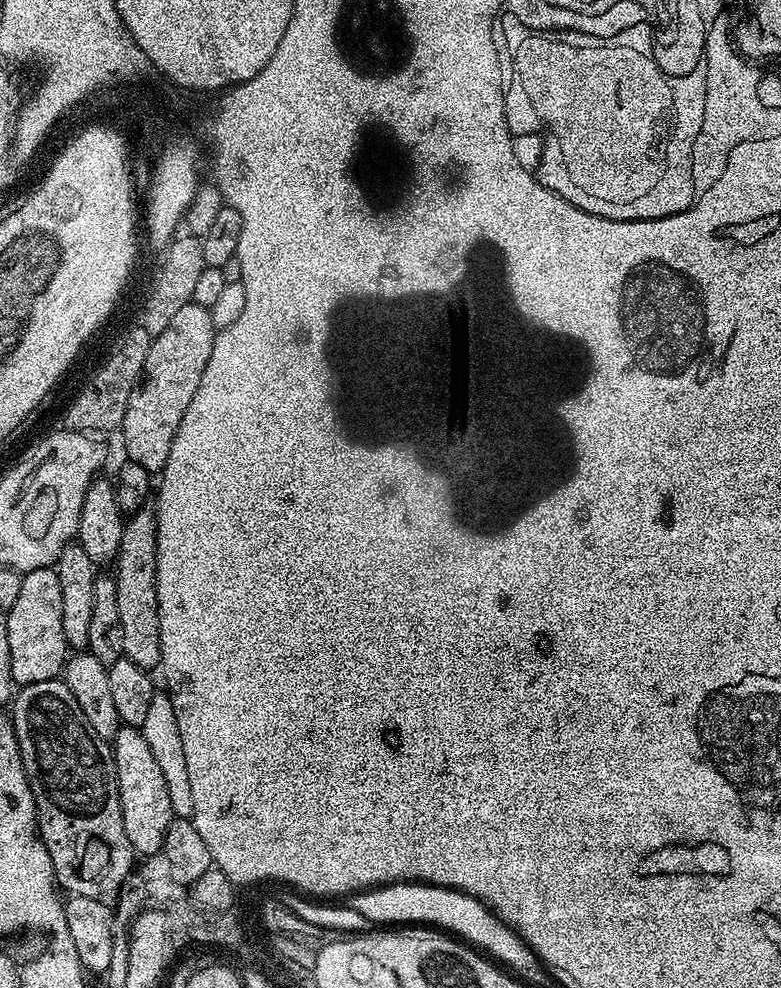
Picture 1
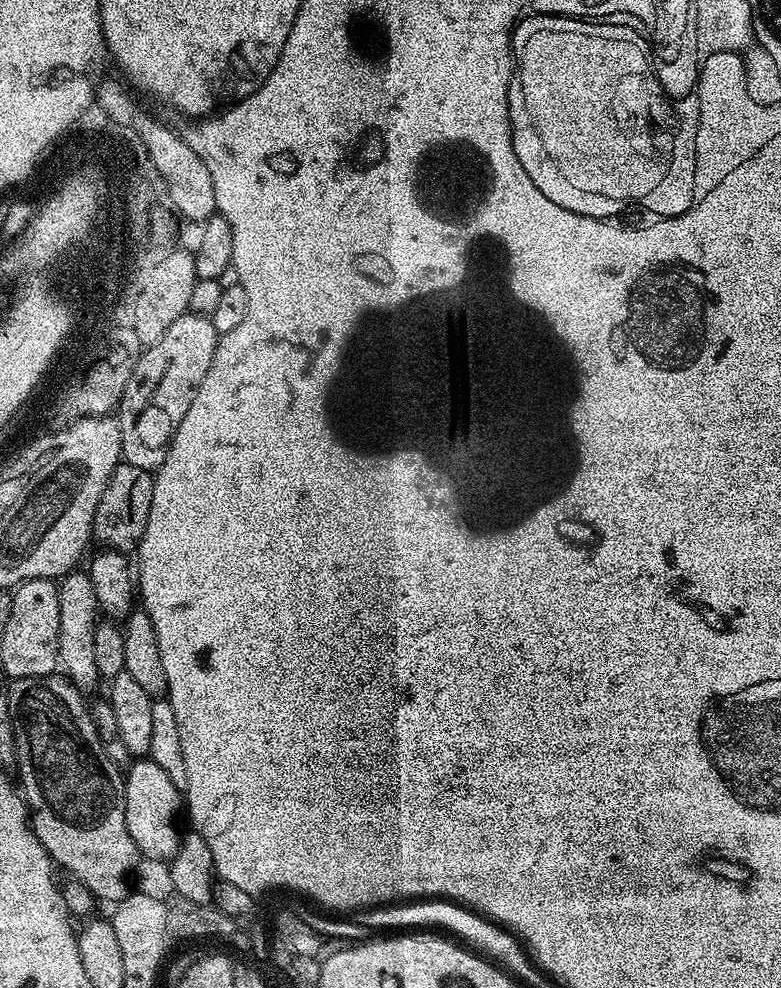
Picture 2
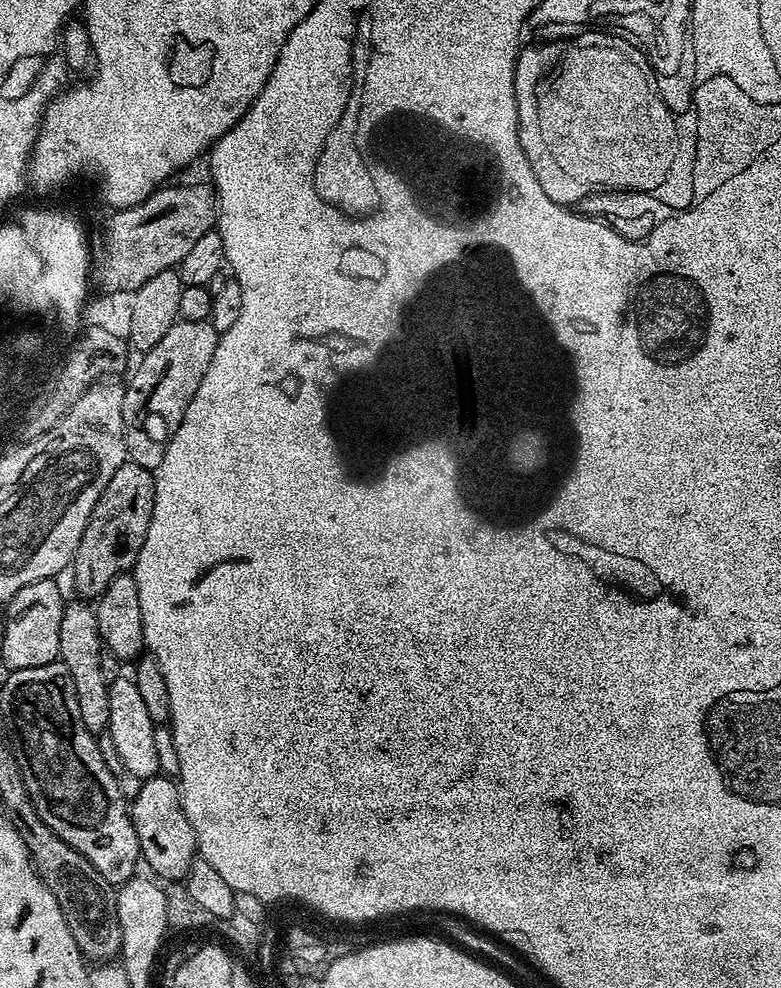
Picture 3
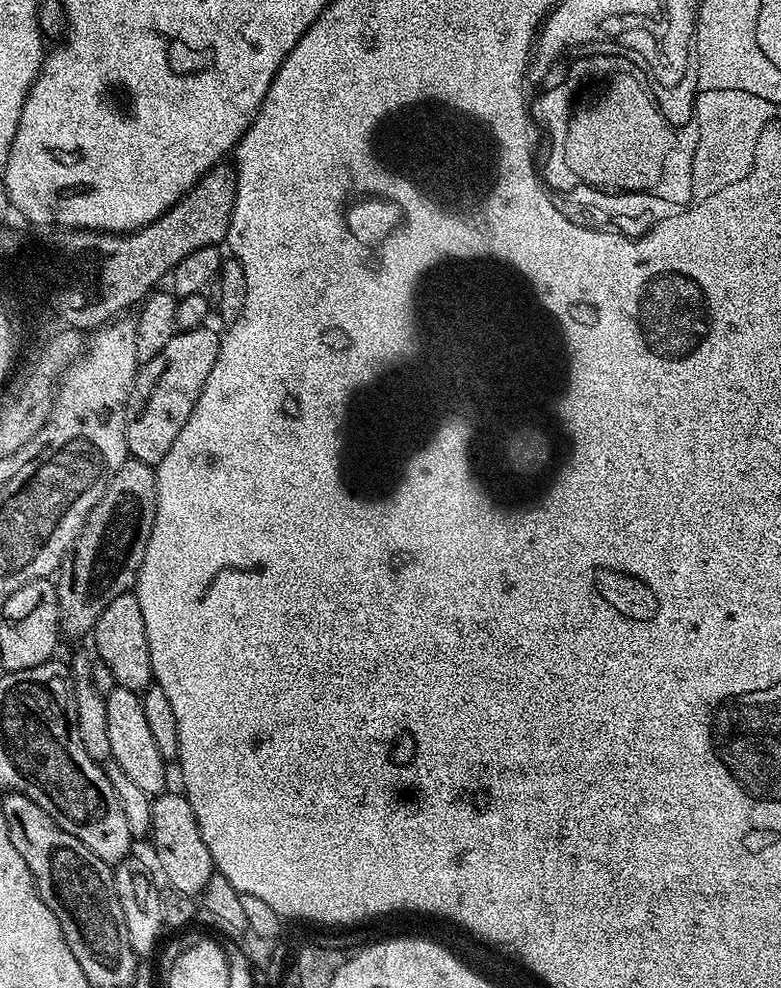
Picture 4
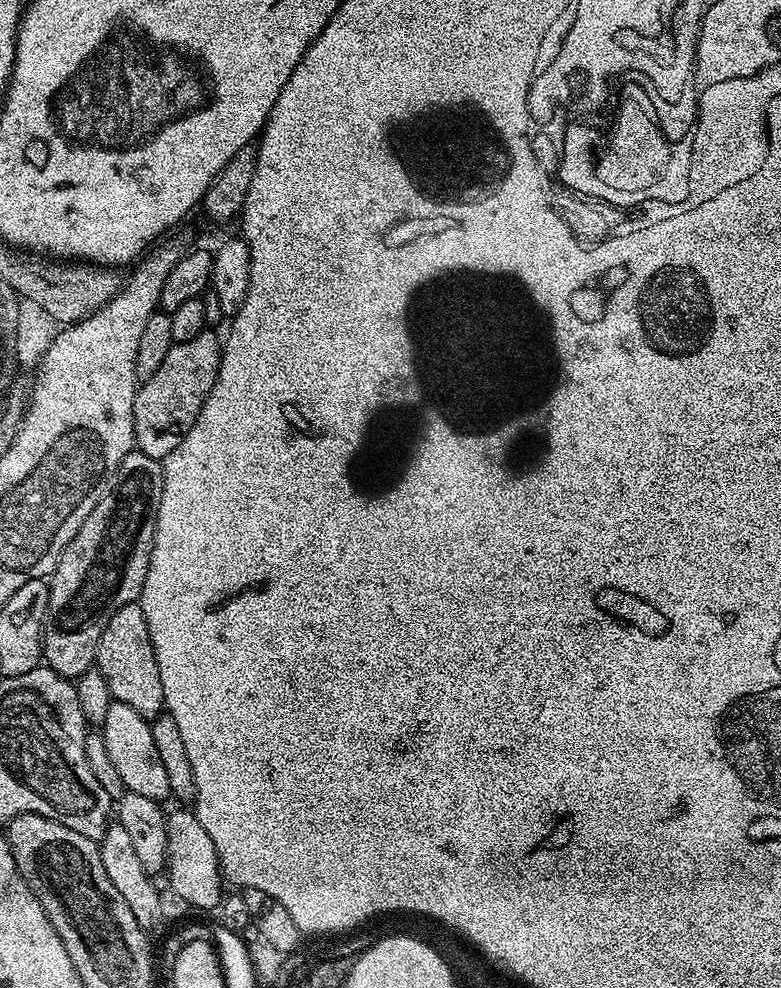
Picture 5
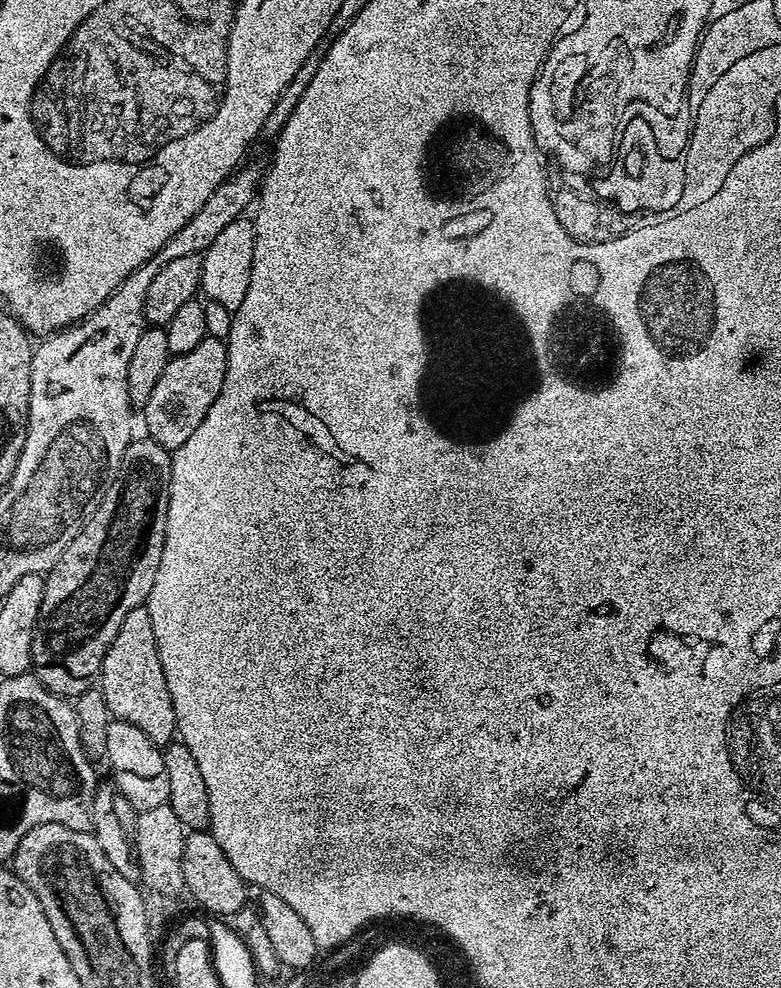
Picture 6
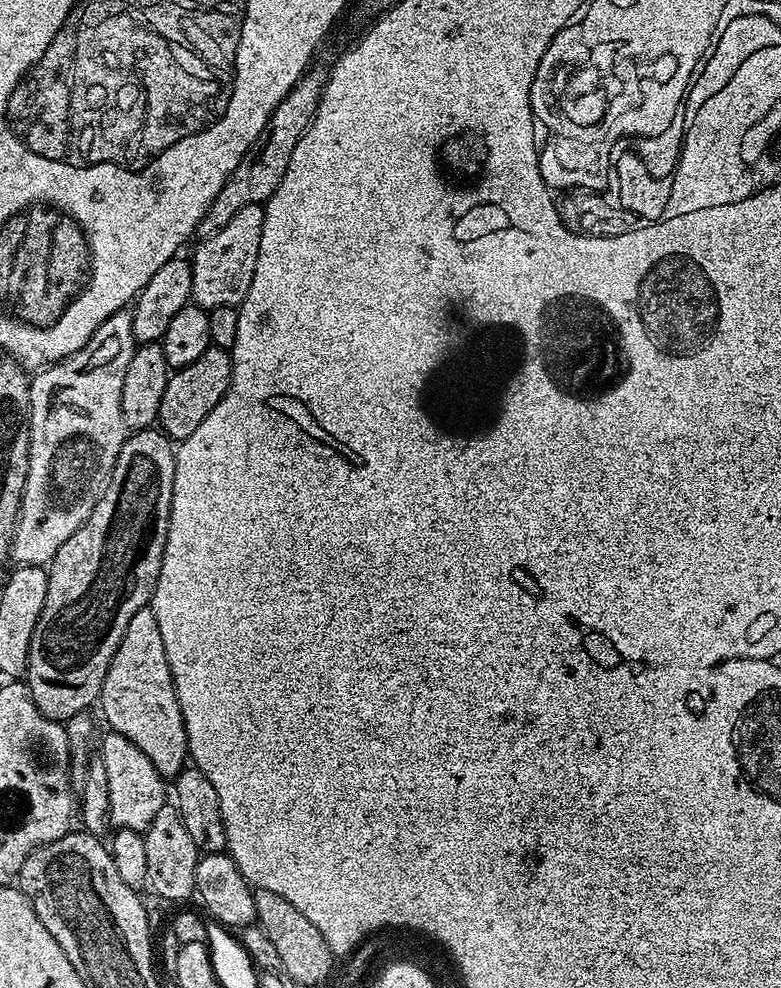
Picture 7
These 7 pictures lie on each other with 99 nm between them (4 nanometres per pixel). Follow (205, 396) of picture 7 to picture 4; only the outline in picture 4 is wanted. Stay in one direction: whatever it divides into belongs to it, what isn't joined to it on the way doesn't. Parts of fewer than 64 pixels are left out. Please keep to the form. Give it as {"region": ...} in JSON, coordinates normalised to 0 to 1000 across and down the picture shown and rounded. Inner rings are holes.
{"region":[[[271,330],[227,335],[198,362],[178,369],[161,410],[161,447],[168,465],[198,472],[213,464],[218,451],[223,451],[223,443],[238,431],[238,423],[243,423],[259,391],[264,391],[283,343],[283,337],[277,337]]]}

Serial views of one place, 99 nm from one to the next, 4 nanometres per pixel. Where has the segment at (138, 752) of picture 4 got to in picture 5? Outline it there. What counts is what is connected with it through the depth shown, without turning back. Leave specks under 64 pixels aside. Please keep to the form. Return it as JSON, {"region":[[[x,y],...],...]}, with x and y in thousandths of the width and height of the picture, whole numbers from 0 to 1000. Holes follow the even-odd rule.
{"region":[[[145,709],[131,734],[131,744],[136,759],[141,759],[141,767],[151,778],[151,783],[156,783],[156,791],[163,801],[206,812],[216,809],[218,787],[213,787],[213,775],[207,775],[207,767],[202,767],[195,734],[186,725],[177,723],[177,719]]]}

